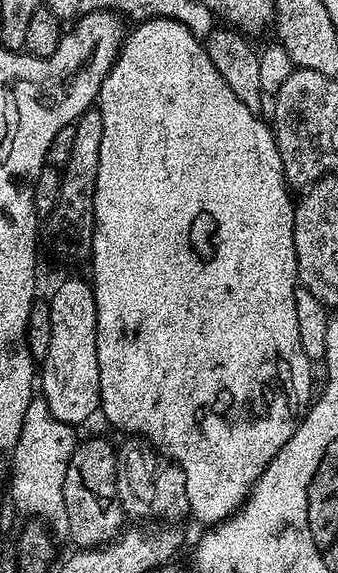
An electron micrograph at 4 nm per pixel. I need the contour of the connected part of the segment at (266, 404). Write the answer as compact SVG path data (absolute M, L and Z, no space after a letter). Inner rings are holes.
M155 17L151 21L141 21L134 26L135 30L128 32L123 39L123 45L119 49L119 54L115 60L115 65L105 75L105 83L101 83L97 108L101 115L101 163L97 171L97 187L95 188L95 233L91 236L91 251L89 262L91 261L90 284L95 291L95 302L97 303L97 359L99 360L99 407L101 417L104 417L111 425L120 425L124 429L124 434L142 437L151 442L163 456L181 467L185 471L187 480L187 498L189 499L189 513L193 518L203 524L203 527L214 527L220 521L235 516L240 509L247 503L251 496L251 489L255 486L255 481L261 479L265 467L293 439L293 431L297 431L299 422L302 421L304 413L309 408L313 379L311 379L311 369L313 362L307 358L305 351L301 351L301 335L297 335L297 303L295 302L295 291L299 280L297 271L297 255L295 254L295 244L293 243L293 227L295 226L295 206L293 204L292 190L287 184L287 178L283 175L283 164L281 155L277 151L275 134L272 126L267 125L217 75L217 67L213 67L213 59L209 59L204 42L198 37L194 37L188 29L181 23Z

